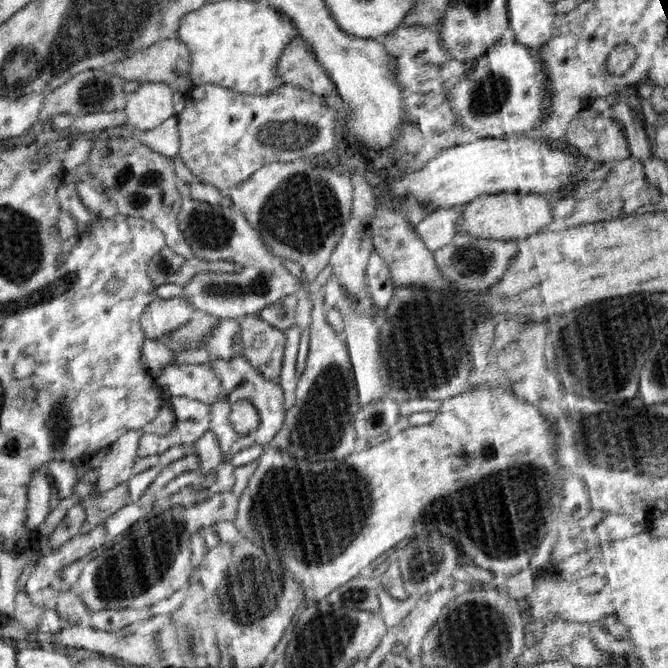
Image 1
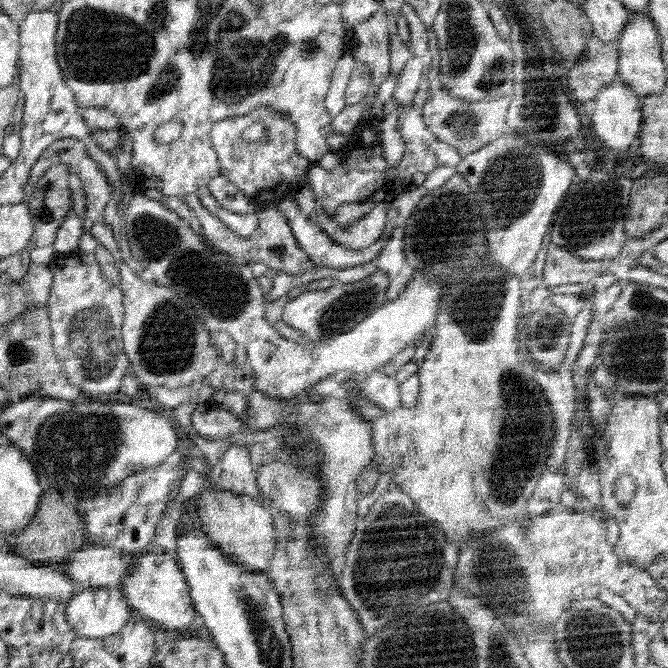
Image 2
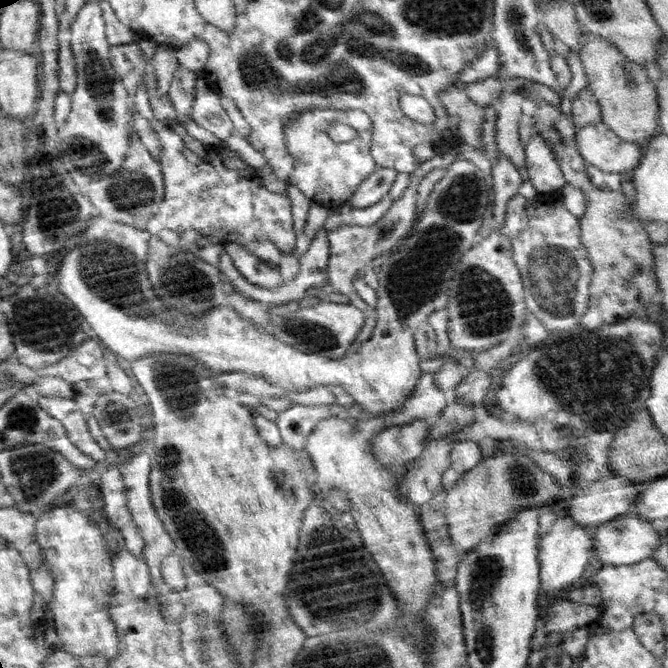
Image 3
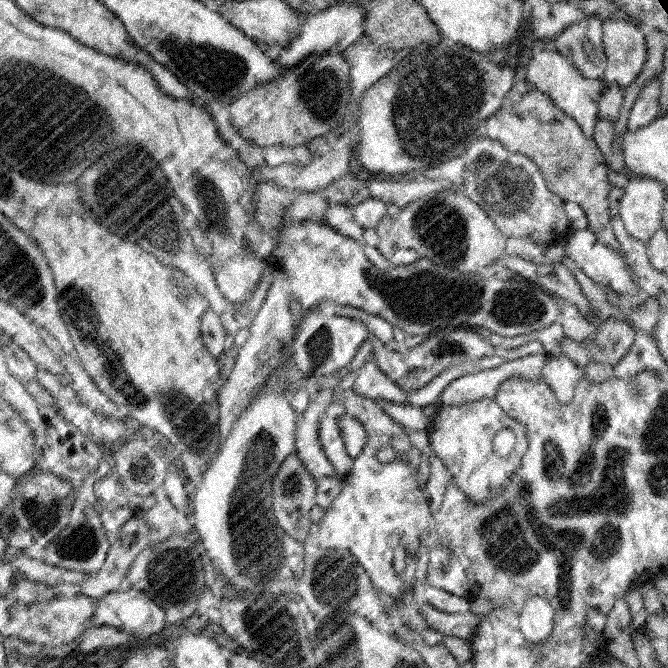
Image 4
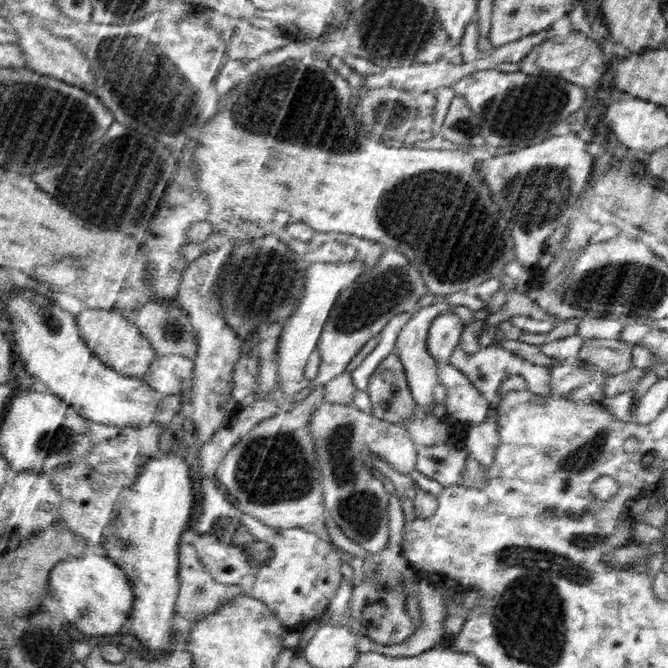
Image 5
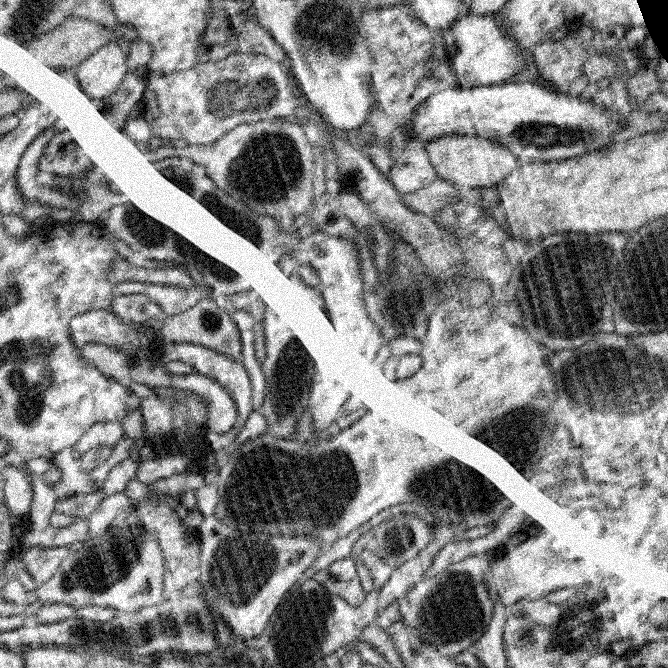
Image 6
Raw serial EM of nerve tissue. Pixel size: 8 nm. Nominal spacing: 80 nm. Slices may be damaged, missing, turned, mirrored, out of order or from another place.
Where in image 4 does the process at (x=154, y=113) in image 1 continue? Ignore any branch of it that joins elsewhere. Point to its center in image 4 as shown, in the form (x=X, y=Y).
(x=642, y=207)

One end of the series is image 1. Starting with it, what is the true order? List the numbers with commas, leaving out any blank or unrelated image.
1, 5, 6, 2, 3, 4

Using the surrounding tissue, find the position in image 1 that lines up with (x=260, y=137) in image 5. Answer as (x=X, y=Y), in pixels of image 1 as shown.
(x=513, y=468)

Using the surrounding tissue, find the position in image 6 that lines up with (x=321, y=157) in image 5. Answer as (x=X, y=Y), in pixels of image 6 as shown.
(x=423, y=457)

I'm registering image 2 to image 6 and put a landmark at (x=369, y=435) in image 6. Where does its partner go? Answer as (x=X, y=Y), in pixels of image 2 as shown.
(x=440, y=350)

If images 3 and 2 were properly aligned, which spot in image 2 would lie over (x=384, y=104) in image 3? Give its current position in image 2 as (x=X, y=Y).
(x=197, y=121)

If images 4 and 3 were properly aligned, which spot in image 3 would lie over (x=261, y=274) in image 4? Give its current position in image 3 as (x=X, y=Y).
(x=343, y=427)

